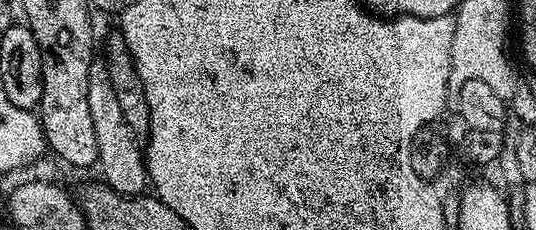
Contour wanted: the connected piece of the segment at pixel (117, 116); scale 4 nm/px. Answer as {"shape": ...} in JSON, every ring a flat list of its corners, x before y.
{"shape":[[93,58,88,74,88,88,86,89,86,102,90,105,90,117,94,120,94,138,98,141,98,171,101,171,103,182,112,187,119,195,139,195,149,186,148,169,144,166,144,151,136,144,137,132,126,122,122,108,118,105,118,97,110,85,110,73,106,73,103,58]]}

